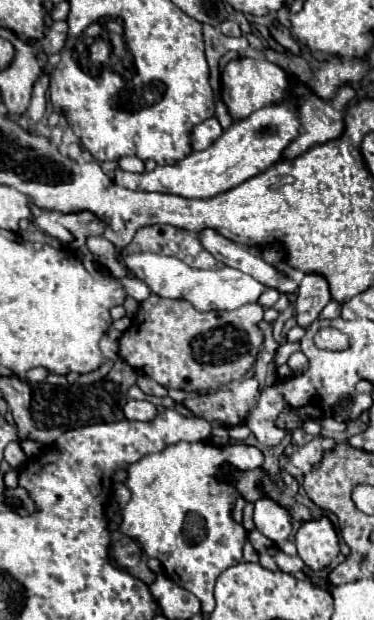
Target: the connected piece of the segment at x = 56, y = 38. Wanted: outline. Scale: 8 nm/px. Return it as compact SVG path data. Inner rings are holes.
M53 22L49 34L43 38L43 50L47 56L51 54L59 54L63 44L65 44L65 36L67 36L67 24L65 22Z

